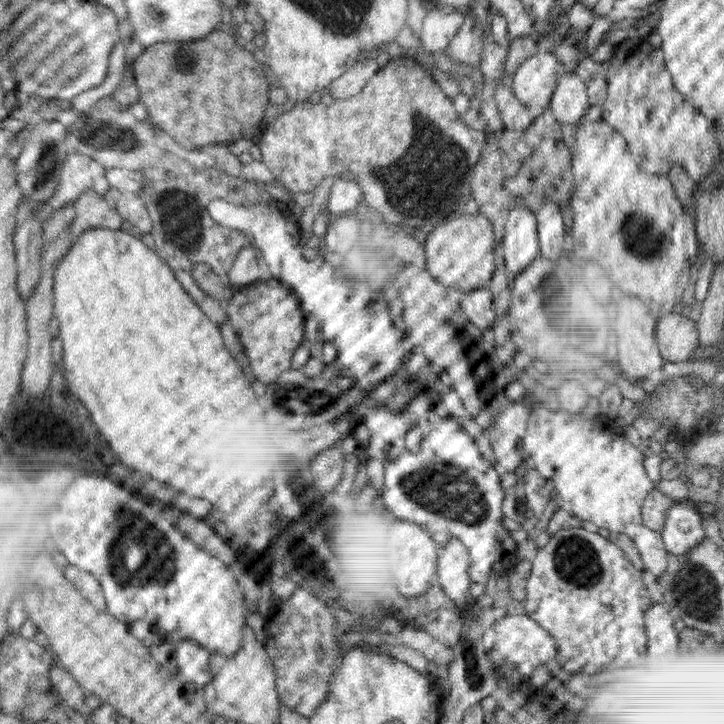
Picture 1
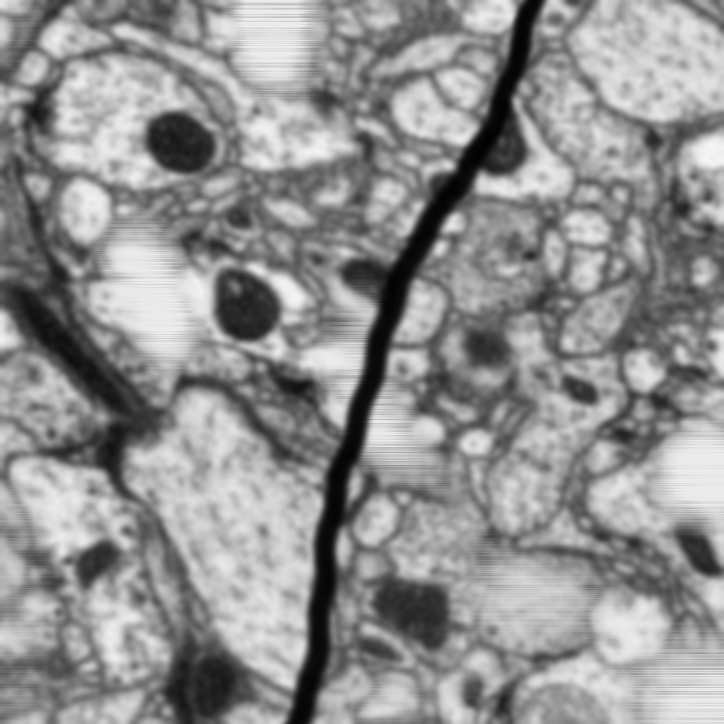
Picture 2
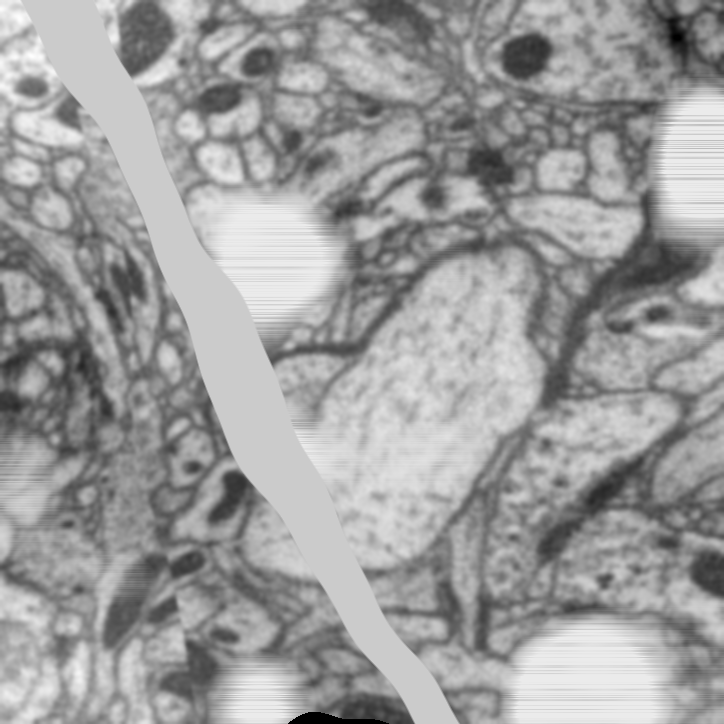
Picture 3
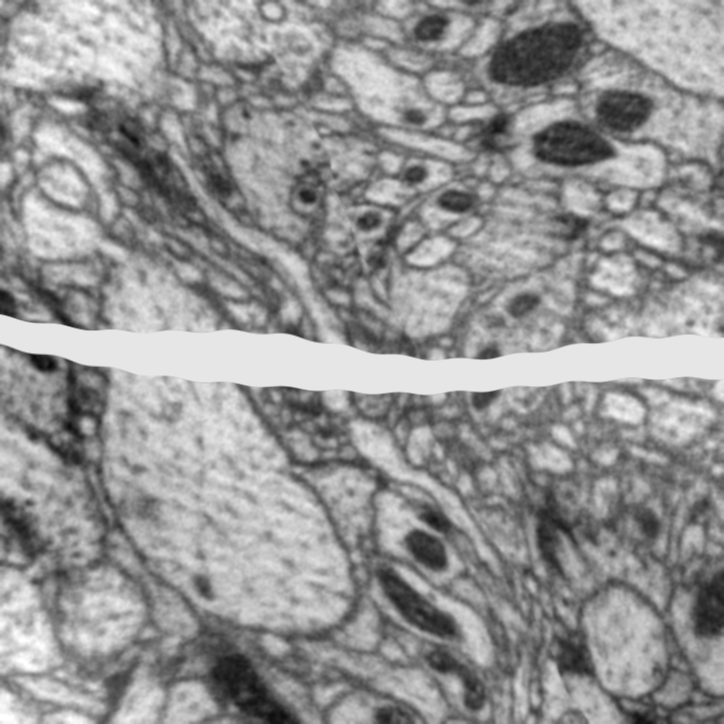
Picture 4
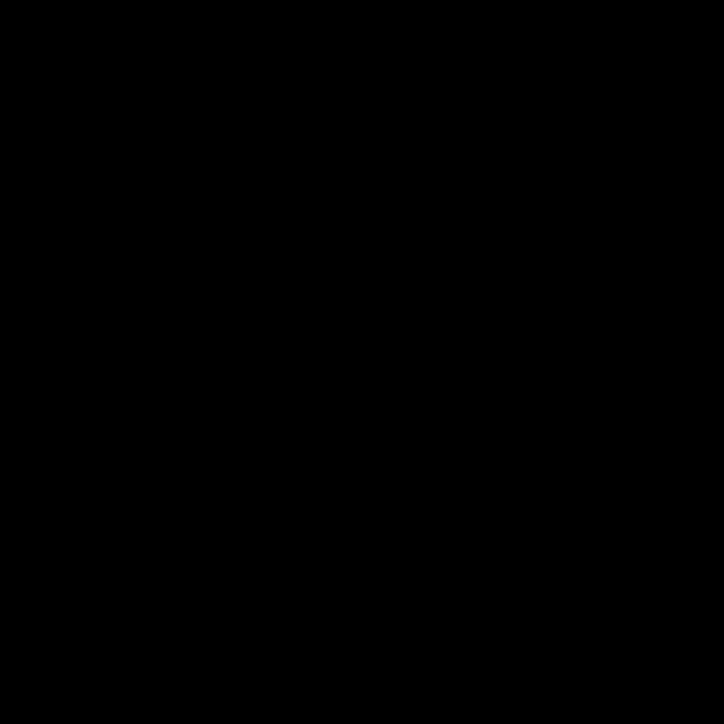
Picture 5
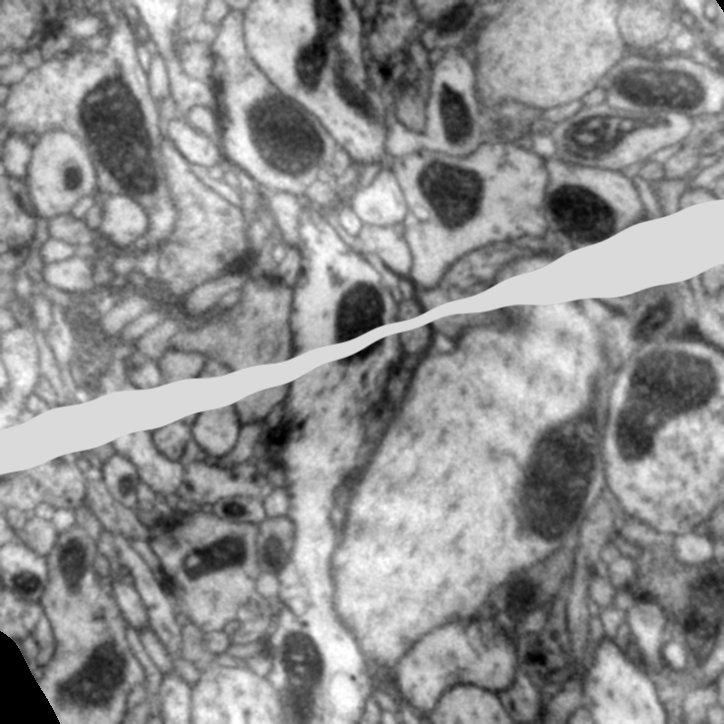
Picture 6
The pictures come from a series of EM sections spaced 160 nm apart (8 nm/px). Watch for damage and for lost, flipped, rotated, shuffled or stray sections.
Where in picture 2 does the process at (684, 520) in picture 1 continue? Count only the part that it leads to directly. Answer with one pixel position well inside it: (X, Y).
(223, 32)

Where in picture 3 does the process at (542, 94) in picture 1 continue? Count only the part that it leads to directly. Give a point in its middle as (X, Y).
(53, 211)

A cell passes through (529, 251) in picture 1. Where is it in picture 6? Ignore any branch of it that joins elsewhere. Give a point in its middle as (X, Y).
(215, 427)

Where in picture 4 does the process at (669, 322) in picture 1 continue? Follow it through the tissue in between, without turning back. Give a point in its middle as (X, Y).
(442, 84)

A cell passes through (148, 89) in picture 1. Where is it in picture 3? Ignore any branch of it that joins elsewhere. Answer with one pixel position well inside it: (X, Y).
(55, 553)

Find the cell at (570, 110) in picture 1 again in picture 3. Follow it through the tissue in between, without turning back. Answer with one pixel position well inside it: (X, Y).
(23, 172)

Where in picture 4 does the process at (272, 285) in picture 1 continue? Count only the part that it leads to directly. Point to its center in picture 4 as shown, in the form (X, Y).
(344, 488)

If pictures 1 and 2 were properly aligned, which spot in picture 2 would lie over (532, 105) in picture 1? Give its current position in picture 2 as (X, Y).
(573, 257)

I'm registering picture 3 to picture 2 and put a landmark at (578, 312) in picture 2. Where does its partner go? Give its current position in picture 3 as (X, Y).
(56, 237)

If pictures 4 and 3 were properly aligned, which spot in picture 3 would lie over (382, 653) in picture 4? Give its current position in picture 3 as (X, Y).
(251, 568)

